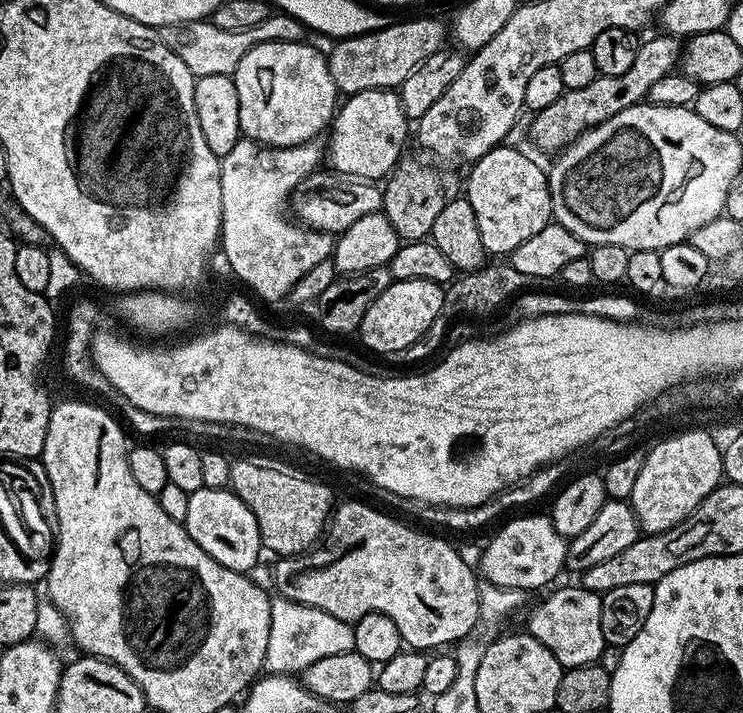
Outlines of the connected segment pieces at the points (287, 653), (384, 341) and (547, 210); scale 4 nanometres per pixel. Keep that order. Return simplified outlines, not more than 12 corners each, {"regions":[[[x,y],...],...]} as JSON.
{"regions":[[[272,600],[263,671],[303,674],[355,649],[326,610]],[[395,281],[366,310],[358,339],[398,354],[441,316],[444,291]],[[492,148],[466,199],[485,253],[507,257],[553,223],[548,173]]]}

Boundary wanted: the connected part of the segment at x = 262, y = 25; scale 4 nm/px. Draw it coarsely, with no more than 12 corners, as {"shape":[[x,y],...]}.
{"shape":[[283,11],[250,30],[211,19],[166,24],[162,42],[193,76],[232,76],[266,42],[301,42],[306,27]]}

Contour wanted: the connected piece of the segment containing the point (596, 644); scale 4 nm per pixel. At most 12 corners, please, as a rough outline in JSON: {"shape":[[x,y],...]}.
{"shape":[[549,591],[528,616],[565,668],[594,664],[606,647],[601,593]]}

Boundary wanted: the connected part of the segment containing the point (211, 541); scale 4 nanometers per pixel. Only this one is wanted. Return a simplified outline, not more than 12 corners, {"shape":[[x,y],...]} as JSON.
{"shape":[[228,488],[190,492],[182,523],[223,568],[260,560],[258,522]]}

